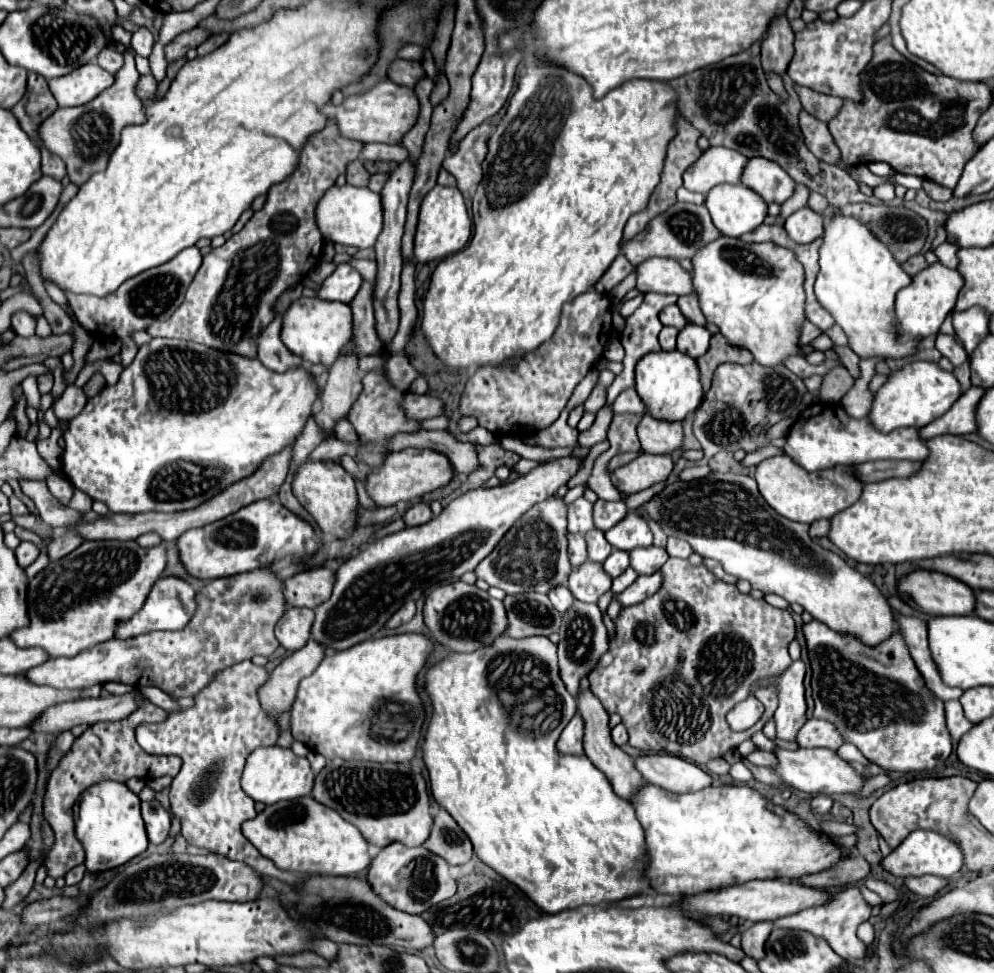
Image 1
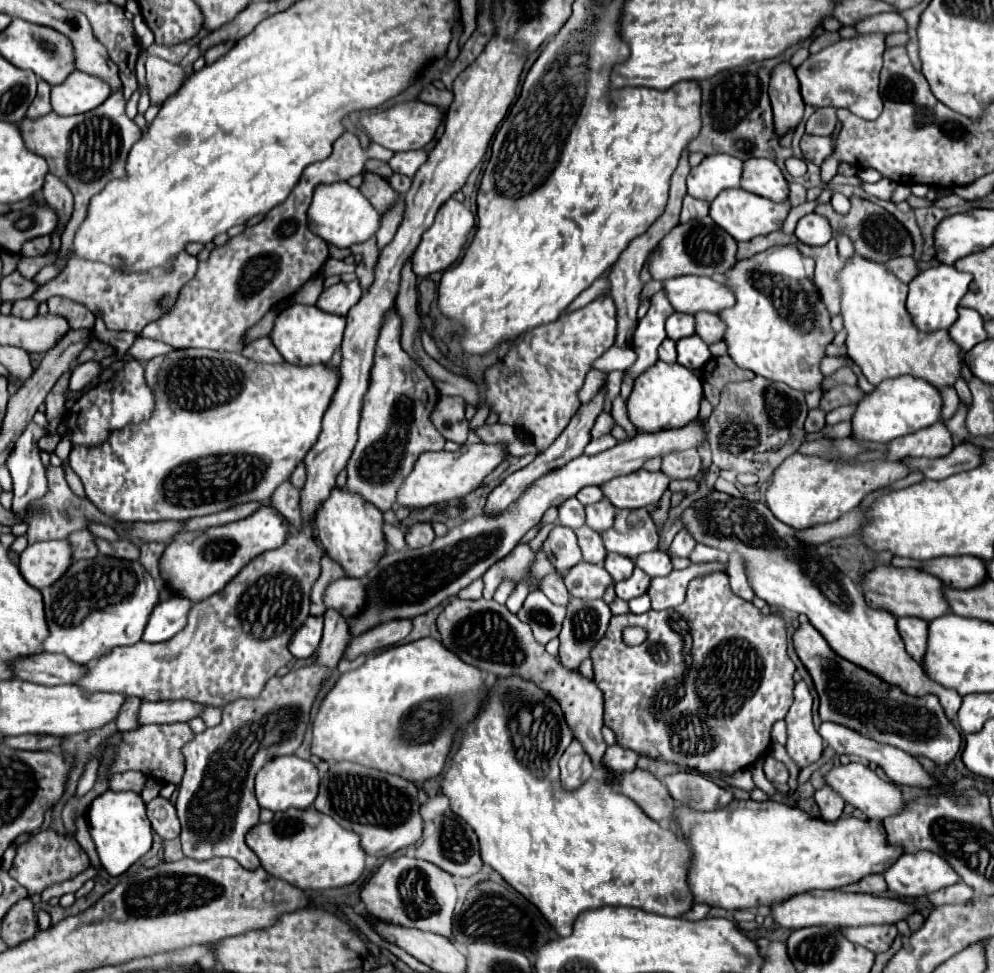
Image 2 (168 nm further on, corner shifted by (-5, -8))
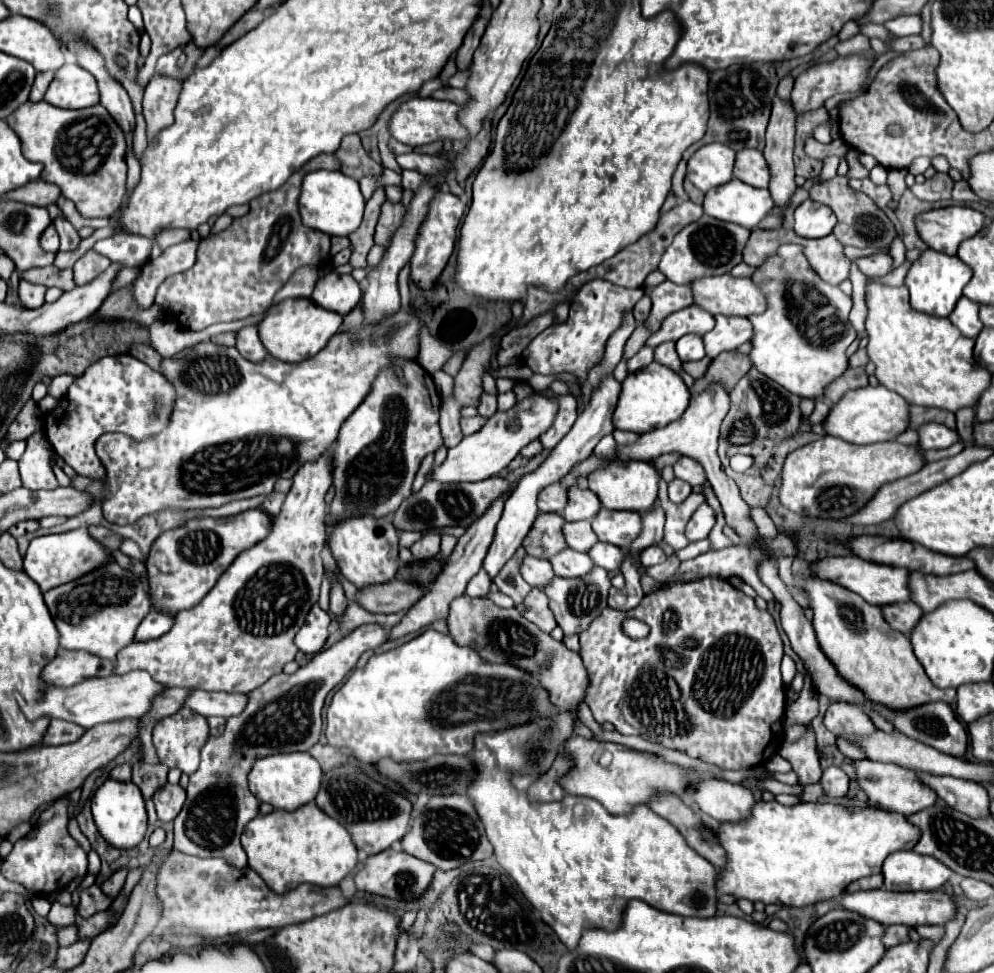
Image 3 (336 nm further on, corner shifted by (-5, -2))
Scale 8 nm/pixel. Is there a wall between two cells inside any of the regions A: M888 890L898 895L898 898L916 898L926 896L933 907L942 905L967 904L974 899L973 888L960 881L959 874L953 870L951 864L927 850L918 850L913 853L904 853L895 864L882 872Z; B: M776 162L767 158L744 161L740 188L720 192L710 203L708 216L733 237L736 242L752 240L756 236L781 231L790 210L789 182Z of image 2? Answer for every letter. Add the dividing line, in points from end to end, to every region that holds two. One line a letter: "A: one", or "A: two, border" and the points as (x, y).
A: two, border (959, 881), (940, 887), (927, 895)
B: two, border (740, 188), (743, 187), (775, 202), (782, 202), (788, 199)

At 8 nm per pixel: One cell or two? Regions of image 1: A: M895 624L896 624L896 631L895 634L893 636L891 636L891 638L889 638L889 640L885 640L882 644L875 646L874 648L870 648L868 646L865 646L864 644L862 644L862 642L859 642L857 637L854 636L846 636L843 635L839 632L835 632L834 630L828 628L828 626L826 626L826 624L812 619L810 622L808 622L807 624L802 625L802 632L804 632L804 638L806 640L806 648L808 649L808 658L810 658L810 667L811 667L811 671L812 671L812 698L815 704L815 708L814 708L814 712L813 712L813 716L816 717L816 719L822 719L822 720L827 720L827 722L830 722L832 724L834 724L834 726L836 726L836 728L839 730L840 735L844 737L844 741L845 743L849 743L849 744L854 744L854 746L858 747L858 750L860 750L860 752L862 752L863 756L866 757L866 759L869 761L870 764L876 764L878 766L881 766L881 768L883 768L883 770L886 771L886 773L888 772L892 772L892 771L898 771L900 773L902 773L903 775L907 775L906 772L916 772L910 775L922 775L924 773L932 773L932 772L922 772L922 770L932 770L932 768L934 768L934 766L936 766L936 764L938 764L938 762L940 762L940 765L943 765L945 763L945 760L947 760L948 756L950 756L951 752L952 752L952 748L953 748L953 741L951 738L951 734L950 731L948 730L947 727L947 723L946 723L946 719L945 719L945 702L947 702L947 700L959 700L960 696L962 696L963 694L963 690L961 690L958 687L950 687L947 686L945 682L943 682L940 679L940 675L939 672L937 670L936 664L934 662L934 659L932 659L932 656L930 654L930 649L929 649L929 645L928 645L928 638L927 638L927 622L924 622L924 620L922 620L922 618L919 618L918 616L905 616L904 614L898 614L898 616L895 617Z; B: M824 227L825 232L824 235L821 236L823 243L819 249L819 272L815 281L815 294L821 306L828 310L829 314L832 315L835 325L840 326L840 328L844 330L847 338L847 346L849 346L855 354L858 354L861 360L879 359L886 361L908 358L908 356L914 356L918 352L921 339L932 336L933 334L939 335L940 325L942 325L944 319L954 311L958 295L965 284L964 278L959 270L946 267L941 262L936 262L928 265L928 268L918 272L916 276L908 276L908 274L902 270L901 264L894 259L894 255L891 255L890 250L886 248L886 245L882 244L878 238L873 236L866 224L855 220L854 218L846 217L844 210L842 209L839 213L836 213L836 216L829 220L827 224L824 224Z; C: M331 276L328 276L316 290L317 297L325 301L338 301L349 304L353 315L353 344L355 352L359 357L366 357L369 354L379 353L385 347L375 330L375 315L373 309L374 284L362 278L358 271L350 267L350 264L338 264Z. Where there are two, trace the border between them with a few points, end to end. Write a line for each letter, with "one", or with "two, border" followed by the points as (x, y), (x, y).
A: two, border (896, 629), (903, 639), (911, 660), (925, 685), (944, 702)
B: two, border (912, 277), (911, 281), (894, 296), (894, 315), (898, 323), (900, 340), (920, 339)
C: two, border (363, 279), (356, 292), (349, 305)

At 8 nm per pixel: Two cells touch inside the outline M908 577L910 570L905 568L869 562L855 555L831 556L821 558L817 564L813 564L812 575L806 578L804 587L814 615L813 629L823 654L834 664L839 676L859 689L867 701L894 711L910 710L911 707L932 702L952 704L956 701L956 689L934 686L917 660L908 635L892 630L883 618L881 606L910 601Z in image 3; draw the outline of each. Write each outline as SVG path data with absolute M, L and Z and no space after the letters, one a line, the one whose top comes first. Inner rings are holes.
M831 556L821 558L813 564L812 575L815 578L826 579L854 594L859 594L865 602L873 606L894 605L894 602L910 601L908 577L910 570L896 568L886 564L878 564L862 560L858 556Z
M815 575L806 578L804 590L814 615L812 625L821 651L834 664L839 676L859 689L867 701L894 711L932 702L952 704L956 701L956 689L937 688L931 683L913 652L908 635L891 629L880 606L868 604L859 594Z

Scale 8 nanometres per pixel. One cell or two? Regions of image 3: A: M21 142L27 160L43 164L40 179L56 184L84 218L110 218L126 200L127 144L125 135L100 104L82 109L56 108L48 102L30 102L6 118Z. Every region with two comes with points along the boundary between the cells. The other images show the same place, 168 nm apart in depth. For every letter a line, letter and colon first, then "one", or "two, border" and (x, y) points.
A: one

